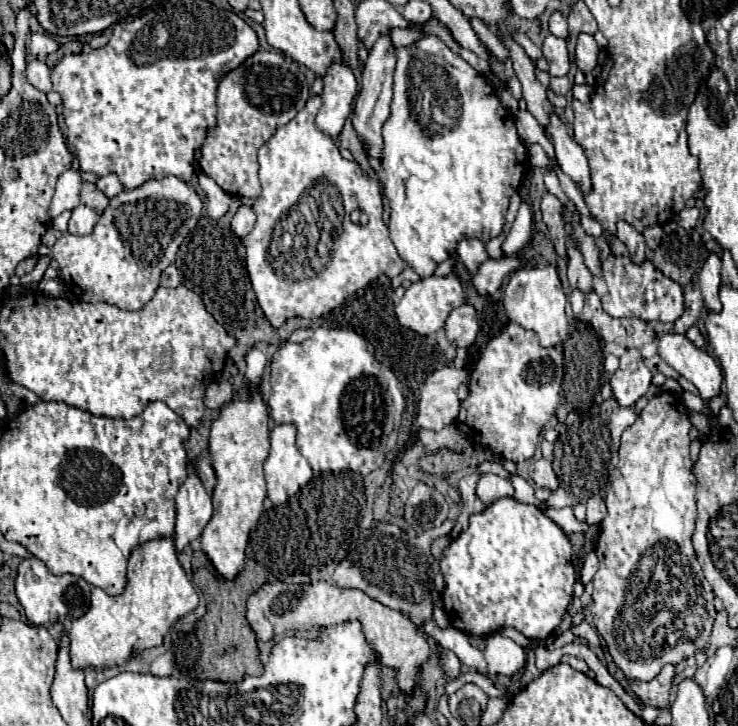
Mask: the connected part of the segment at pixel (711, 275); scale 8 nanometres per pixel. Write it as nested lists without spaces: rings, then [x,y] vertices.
[[[711,253],[699,271],[699,283],[701,283],[701,293],[705,307],[711,311],[721,311],[721,301],[719,301],[719,285],[721,285],[721,259],[717,253]]]

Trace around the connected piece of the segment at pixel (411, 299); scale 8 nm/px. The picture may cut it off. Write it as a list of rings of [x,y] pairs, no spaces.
[[[433,275],[433,277],[427,277],[427,279],[413,283],[405,291],[403,299],[395,305],[395,315],[403,327],[409,327],[411,331],[417,331],[419,335],[431,335],[445,325],[449,311],[457,309],[461,303],[463,303],[461,281],[455,275],[447,275],[447,277],[435,277]]]

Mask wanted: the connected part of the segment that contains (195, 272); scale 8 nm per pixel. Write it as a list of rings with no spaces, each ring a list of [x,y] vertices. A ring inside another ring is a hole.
[[[233,197],[227,217],[221,217],[217,221],[199,219],[197,227],[181,243],[175,267],[181,271],[181,283],[189,287],[191,291],[197,291],[197,295],[201,295],[207,311],[217,319],[217,323],[225,327],[225,331],[229,331],[229,335],[233,335],[237,345],[247,347],[247,349],[259,341],[279,345],[295,329],[301,327],[301,319],[291,319],[281,329],[275,329],[269,325],[263,311],[259,307],[253,307],[257,299],[255,299],[255,293],[251,289],[251,281],[245,269],[245,247],[229,229],[229,223],[237,207],[241,207],[241,199]]]

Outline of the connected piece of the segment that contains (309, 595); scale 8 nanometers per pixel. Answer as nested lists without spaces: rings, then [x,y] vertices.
[[[283,581],[261,585],[251,597],[253,605],[249,607],[249,625],[255,631],[259,641],[271,641],[273,637],[283,635],[285,631],[309,631],[321,627],[335,627],[337,623],[345,623],[349,619],[357,619],[363,625],[365,639],[371,651],[377,651],[377,659],[381,659],[383,667],[389,667],[397,675],[397,685],[403,691],[411,691],[417,683],[419,667],[431,653],[431,645],[427,643],[427,635],[419,633],[417,627],[399,611],[389,609],[363,591],[355,589],[339,589],[327,581],[317,581],[317,585],[287,585]]]

